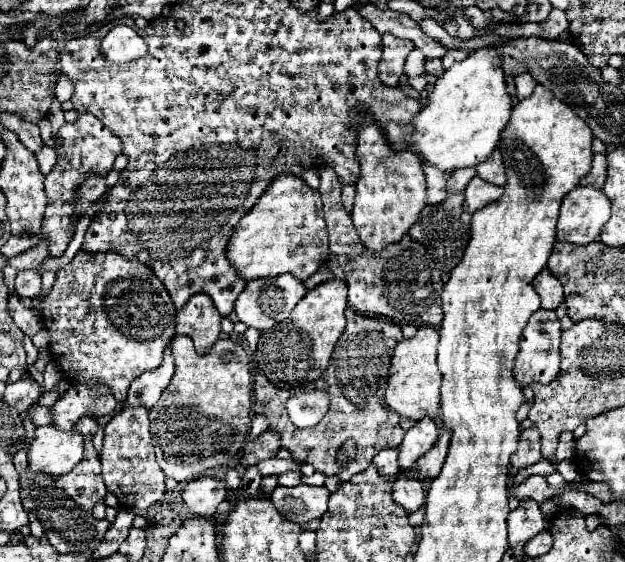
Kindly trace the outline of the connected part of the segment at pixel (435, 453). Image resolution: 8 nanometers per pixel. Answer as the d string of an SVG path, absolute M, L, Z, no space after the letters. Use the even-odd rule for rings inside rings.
M445 430L441 432L439 440L435 442L435 448L431 448L431 452L427 452L427 456L421 456L419 458L419 464L417 464L417 470L421 474L425 474L427 478L435 478L439 476L441 472L441 466L445 462L445 456L447 456L447 450L449 450L449 440L451 440L451 432Z

